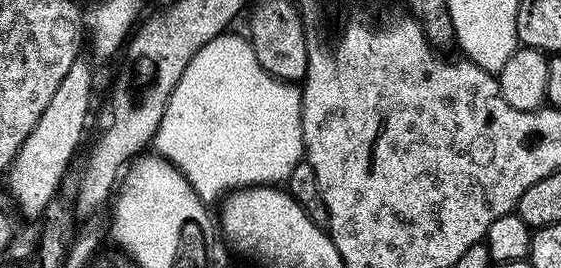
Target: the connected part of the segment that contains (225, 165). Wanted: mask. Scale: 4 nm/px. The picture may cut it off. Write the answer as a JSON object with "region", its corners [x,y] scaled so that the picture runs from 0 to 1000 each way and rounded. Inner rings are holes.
{"region":[[[401,116],[392,134],[374,146],[374,160],[367,160],[357,179],[339,220],[332,265],[324,265],[324,295],[317,295],[317,310],[296,384],[296,414],[289,429],[289,459],[276,504],[276,567],[283,582],[294,586],[335,672],[342,709],[365,757],[376,757],[383,735],[387,743],[398,739],[422,705],[439,705],[451,690],[490,694],[494,683],[512,679],[517,638],[524,638],[524,623],[544,582],[542,507],[538,504],[538,459],[535,455],[535,351],[537,336],[526,313],[499,302],[494,287],[481,284],[471,261],[467,235],[460,235],[460,205],[453,205],[447,149],[440,134],[419,138],[414,116]]]}

